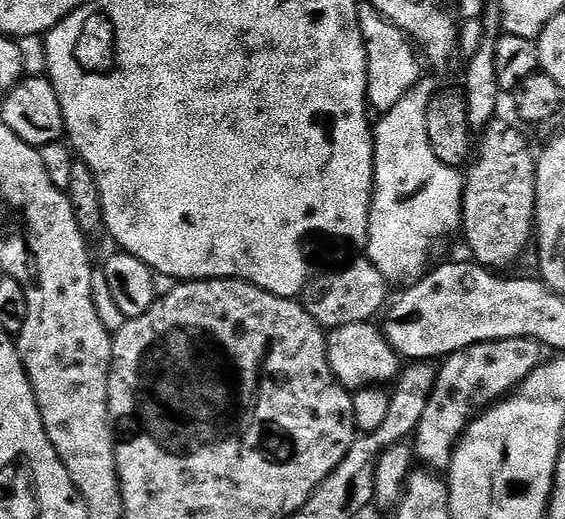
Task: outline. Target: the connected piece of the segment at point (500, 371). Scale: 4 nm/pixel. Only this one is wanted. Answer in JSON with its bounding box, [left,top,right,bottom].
[414,337,542,473]

